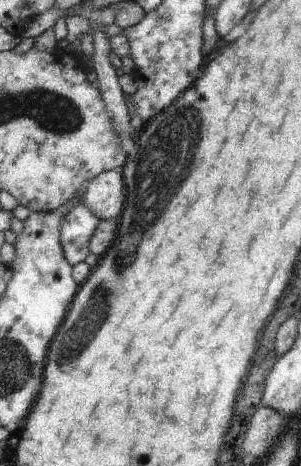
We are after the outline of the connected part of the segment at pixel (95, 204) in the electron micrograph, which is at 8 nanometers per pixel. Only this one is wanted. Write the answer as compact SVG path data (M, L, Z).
M118 170L97 176L82 199L99 220L119 220L125 206L125 177Z

